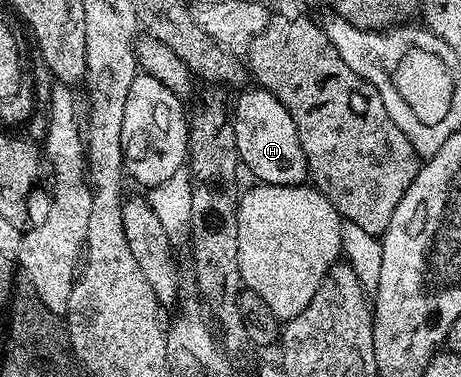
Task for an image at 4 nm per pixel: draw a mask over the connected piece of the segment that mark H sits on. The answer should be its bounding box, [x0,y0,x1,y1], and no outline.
[230,85,308,187]

